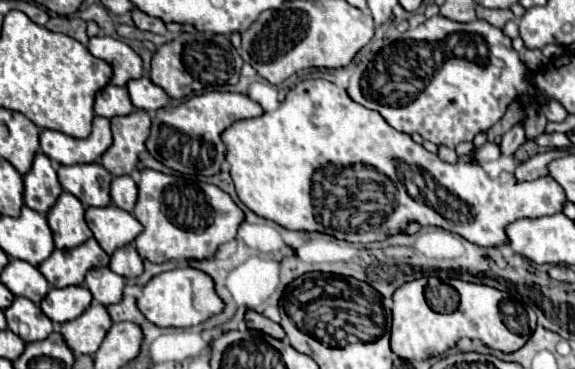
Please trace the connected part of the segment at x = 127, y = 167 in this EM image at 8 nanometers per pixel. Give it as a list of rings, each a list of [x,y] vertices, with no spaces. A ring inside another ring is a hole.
[[[134,111],[126,117],[112,117],[112,147],[102,155],[100,163],[114,175],[130,175],[138,165],[138,155],[146,149],[150,133],[150,117],[146,111]]]

